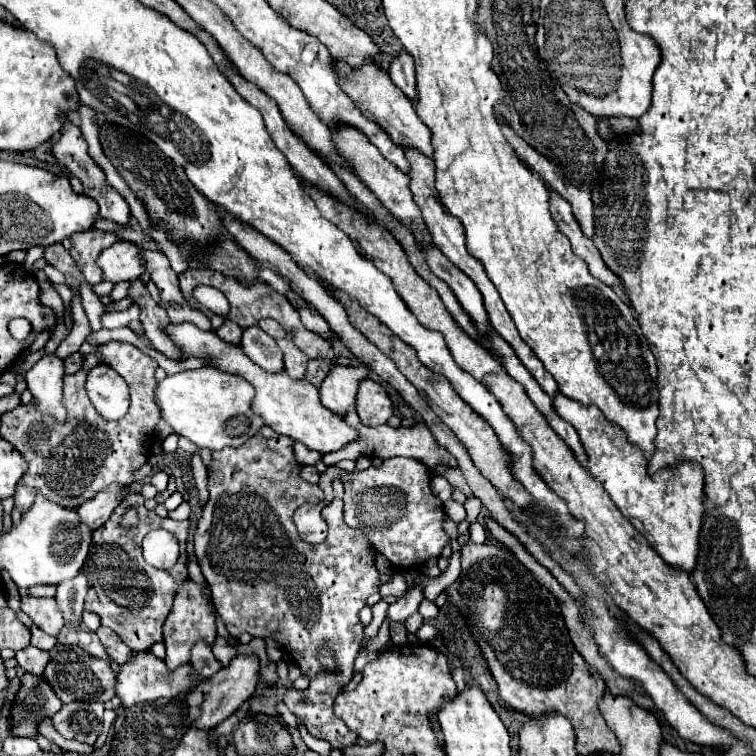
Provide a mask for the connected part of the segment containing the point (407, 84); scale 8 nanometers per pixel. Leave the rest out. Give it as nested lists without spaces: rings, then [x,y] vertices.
[[[402,53],[396,57],[390,65],[390,77],[392,81],[406,93],[406,97],[416,99],[416,79],[414,79],[414,61],[408,57],[408,53]]]

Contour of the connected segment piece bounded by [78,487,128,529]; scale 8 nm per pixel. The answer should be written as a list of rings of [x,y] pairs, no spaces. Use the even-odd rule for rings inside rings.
[[[108,487],[108,491],[100,491],[100,495],[96,495],[96,499],[82,503],[78,507],[78,513],[90,529],[98,529],[102,523],[106,523],[106,519],[118,507],[118,503],[120,503],[120,499],[124,499],[124,495],[128,495],[128,487]]]

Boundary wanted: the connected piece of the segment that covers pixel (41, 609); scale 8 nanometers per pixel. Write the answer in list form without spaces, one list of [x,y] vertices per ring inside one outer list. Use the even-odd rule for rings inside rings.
[[[22,597],[22,611],[48,635],[58,635],[64,627],[62,613],[58,611],[58,605],[54,599],[46,597]]]

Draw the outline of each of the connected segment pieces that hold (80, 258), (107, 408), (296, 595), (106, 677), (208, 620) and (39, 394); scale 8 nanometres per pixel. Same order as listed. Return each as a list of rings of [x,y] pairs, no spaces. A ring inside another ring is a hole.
[[[88,229],[84,233],[74,233],[70,237],[72,247],[70,247],[70,255],[74,257],[76,265],[82,269],[86,281],[90,285],[96,285],[102,281],[102,273],[96,265],[98,255],[108,249],[112,243],[116,243],[120,239],[120,235],[110,233],[110,231],[98,231],[98,229]]]
[[[94,367],[86,383],[92,405],[106,419],[120,419],[128,411],[126,381],[112,367]]]
[[[262,427],[252,439],[248,439],[238,449],[222,449],[212,453],[212,461],[208,465],[208,491],[210,499],[202,511],[198,521],[198,529],[194,535],[194,551],[202,569],[202,575],[212,591],[212,601],[222,617],[226,631],[232,637],[240,637],[242,633],[250,633],[254,637],[270,637],[278,641],[292,657],[292,661],[302,669],[302,673],[310,679],[310,685],[302,693],[288,691],[284,695],[286,707],[298,717],[298,721],[308,729],[310,735],[318,739],[326,739],[334,749],[352,747],[358,741],[358,735],[348,731],[348,727],[334,715],[332,705],[336,695],[350,683],[354,671],[354,661],[360,643],[364,639],[364,625],[358,619],[360,609],[366,605],[366,599],[380,589],[380,573],[374,567],[376,549],[368,539],[364,539],[362,531],[350,529],[343,519],[344,488],[340,479],[333,482],[334,499],[323,508],[322,516],[330,531],[324,543],[316,545],[316,551],[310,551],[312,545],[302,541],[294,529],[292,515],[302,503],[320,503],[324,493],[318,485],[306,483],[300,477],[300,465],[294,459],[294,441],[286,435],[272,431],[270,427]],[[330,643],[340,663],[340,673],[330,677],[316,663],[316,645]]]
[[[54,645],[54,649],[50,651],[50,661],[48,661],[44,677],[62,703],[70,703],[70,701],[76,701],[76,699],[106,703],[108,699],[112,699],[116,695],[114,693],[114,677],[116,675],[110,669],[108,661],[96,659],[80,647]]]
[[[186,579],[186,583],[180,585],[180,591],[176,591],[174,607],[164,623],[164,645],[166,645],[166,665],[168,669],[176,669],[180,665],[186,665],[190,661],[190,649],[196,641],[204,639],[212,643],[216,637],[216,613],[210,605],[210,595],[202,585],[196,585],[194,581]]]
[[[44,355],[34,367],[26,373],[28,389],[38,401],[38,409],[50,413],[56,421],[66,421],[66,411],[60,403],[62,399],[62,377],[64,361],[58,355]]]

